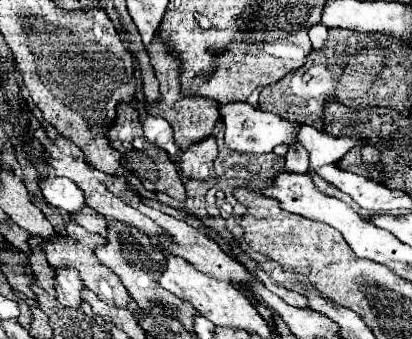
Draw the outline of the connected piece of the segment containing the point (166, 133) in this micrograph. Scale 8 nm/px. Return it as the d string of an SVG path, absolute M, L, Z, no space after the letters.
M148 115L144 121L144 137L158 145L160 149L168 151L168 153L176 153L176 143L174 143L174 135L172 135L172 125L166 123L166 119L162 117L152 117Z

